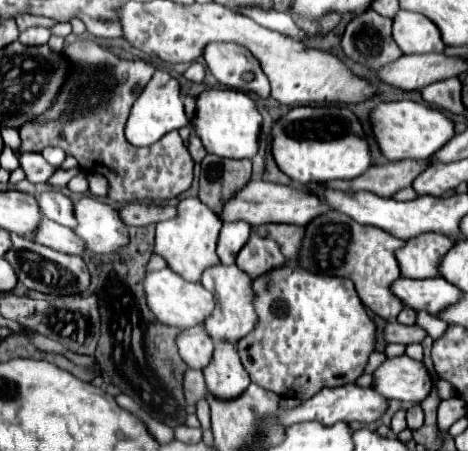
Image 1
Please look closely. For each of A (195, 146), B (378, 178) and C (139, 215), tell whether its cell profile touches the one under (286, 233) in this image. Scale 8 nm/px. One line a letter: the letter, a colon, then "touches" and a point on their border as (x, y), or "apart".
A: apart
B: apart
C: apart

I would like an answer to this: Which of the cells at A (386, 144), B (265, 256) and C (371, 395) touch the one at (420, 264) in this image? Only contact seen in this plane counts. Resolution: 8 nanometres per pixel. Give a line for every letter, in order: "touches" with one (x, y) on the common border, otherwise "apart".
A: apart
B: apart
C: apart

